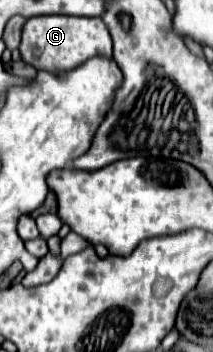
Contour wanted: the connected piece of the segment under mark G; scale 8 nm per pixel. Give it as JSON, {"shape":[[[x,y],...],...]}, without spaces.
{"shape":[[[35,16],[25,22],[23,40],[21,40],[21,56],[27,64],[37,70],[45,70],[51,74],[61,74],[75,70],[83,62],[95,56],[113,58],[111,36],[101,18],[85,18],[85,16]]]}

